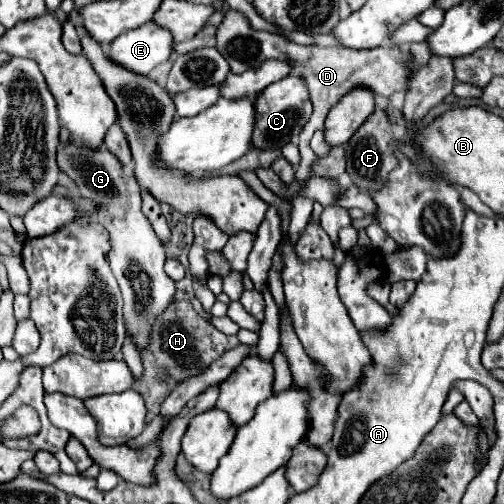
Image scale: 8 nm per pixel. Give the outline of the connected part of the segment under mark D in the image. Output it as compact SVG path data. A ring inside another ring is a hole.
M231 8L225 12L225 18L217 28L217 50L229 62L231 72L235 72L235 74L245 72L247 68L259 68L265 60L281 60L281 62L287 62L293 68L297 68L299 76L307 82L309 98L311 98L311 104L313 104L313 114L311 114L311 120L303 126L301 134L299 134L301 164L295 172L295 178L299 178L299 180L311 178L311 162L317 158L313 154L313 150L307 146L307 142L311 140L311 134L315 130L325 130L325 116L327 116L329 108L349 88L367 86L375 94L391 96L393 92L407 90L409 80L417 72L417 66L415 66L415 60L413 60L411 52L405 52L399 46L383 46L383 48L375 48L375 50L347 50L343 46L331 46L331 48L299 46L299 44L293 44L293 42L285 40L279 34L253 30L247 16L243 12L231 10Z

